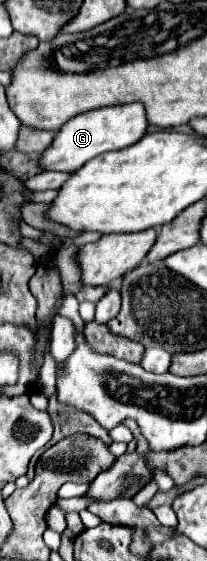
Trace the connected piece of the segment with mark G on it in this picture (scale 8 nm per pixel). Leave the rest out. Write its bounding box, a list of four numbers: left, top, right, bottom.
[38,103,146,171]

